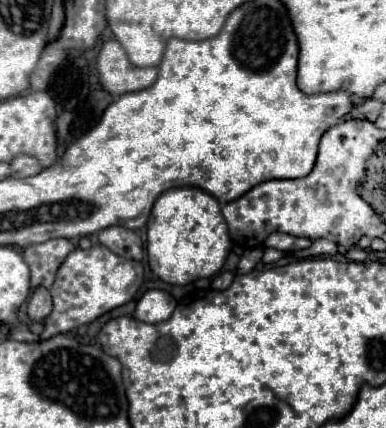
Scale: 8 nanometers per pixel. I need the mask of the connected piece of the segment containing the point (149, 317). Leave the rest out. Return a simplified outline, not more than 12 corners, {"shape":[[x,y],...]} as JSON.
{"shape":[[147,290],[135,318],[147,324],[167,320],[177,302],[163,290]]}

